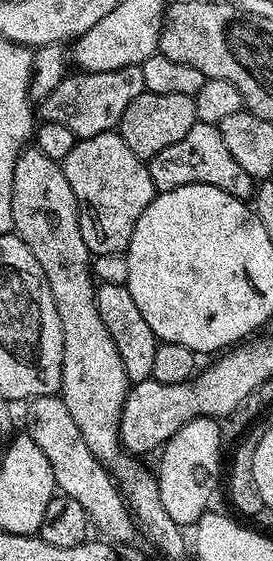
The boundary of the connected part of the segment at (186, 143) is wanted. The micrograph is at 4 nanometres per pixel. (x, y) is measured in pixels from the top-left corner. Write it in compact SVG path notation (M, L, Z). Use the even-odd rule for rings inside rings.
M203 121L194 125L192 131L180 139L180 143L172 143L172 147L164 147L160 155L149 158L148 164L158 193L167 193L185 185L211 185L236 199L249 202L256 188L255 178L250 177L248 171L236 163L236 159L232 159L232 151L228 151L217 125Z

